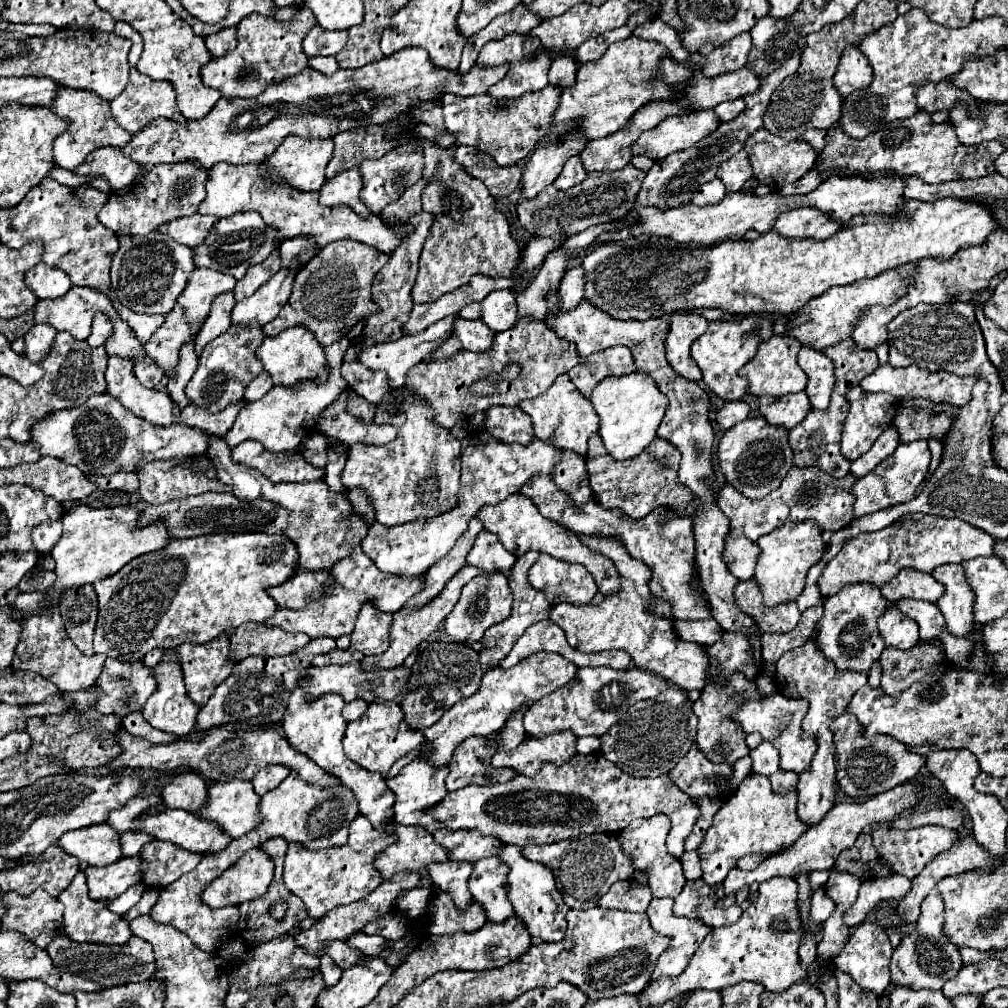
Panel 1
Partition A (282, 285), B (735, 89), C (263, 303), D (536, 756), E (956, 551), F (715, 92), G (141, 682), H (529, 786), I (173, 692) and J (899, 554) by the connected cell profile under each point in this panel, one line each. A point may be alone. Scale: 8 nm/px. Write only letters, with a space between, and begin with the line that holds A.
A C
B F
D
E J
G
H
I

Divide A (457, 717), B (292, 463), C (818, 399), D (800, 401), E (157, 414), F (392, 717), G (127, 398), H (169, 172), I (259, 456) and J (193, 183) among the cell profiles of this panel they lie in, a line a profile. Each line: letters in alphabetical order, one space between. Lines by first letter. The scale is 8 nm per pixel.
A
B I
C
D
E G
F
H J

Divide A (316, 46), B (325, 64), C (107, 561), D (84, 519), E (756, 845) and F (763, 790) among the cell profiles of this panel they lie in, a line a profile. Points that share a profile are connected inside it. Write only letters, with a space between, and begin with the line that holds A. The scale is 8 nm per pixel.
A
B
C D
E F

